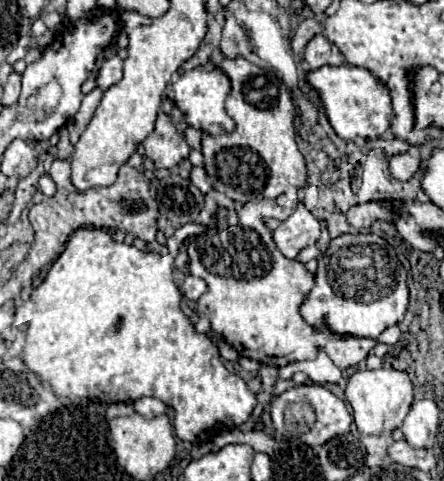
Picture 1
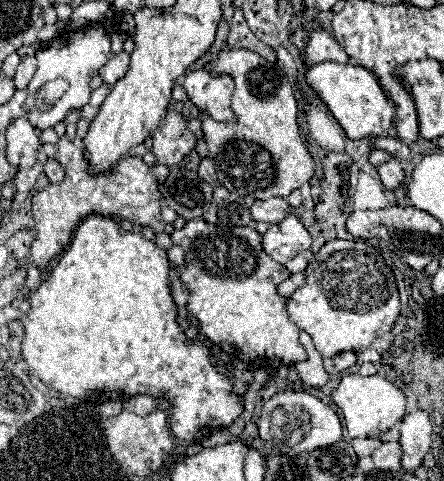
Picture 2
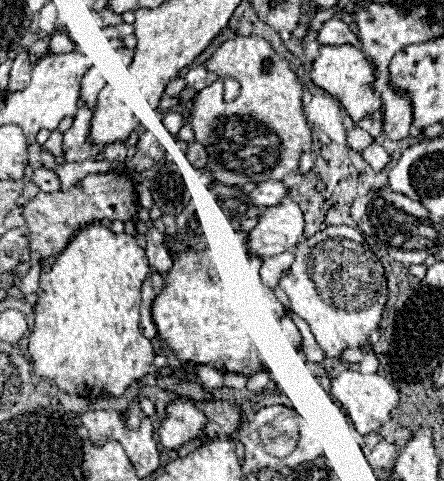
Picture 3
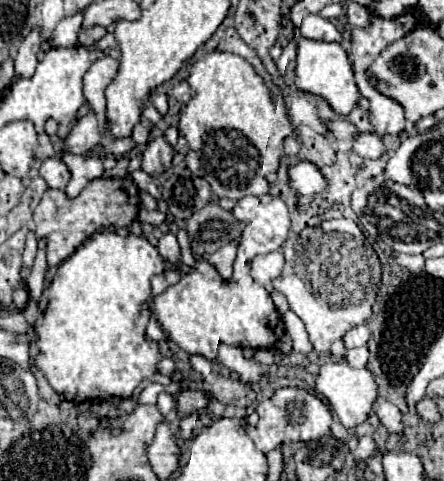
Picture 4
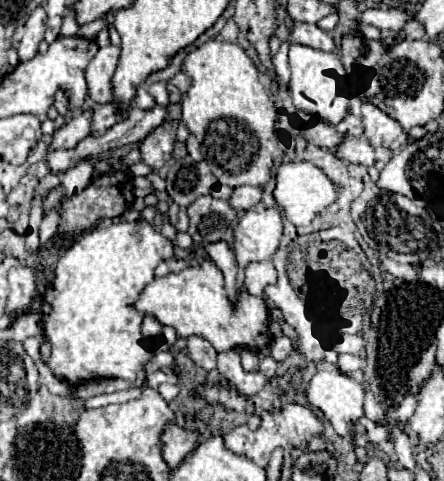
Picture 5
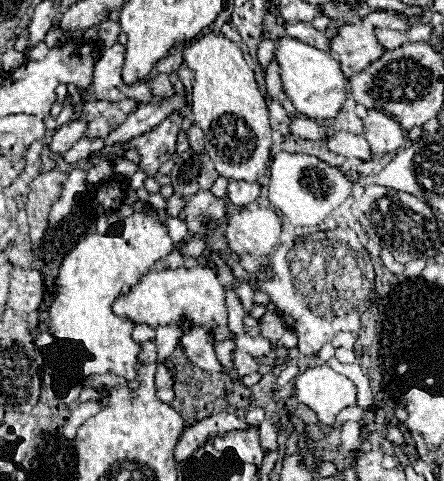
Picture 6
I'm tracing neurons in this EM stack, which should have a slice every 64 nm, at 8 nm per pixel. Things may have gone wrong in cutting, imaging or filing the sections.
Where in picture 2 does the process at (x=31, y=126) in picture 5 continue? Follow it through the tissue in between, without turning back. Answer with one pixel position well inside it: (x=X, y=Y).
(x=22, y=144)

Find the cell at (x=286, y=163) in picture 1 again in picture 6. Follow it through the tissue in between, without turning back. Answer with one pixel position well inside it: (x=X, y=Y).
(x=226, y=103)

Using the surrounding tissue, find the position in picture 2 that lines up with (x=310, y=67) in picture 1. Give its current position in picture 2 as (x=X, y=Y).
(x=317, y=65)

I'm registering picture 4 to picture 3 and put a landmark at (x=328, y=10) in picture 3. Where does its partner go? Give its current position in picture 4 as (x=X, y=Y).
(x=314, y=8)

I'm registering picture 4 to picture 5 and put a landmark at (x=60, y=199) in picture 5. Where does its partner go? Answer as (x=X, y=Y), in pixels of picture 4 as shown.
(x=58, y=209)

